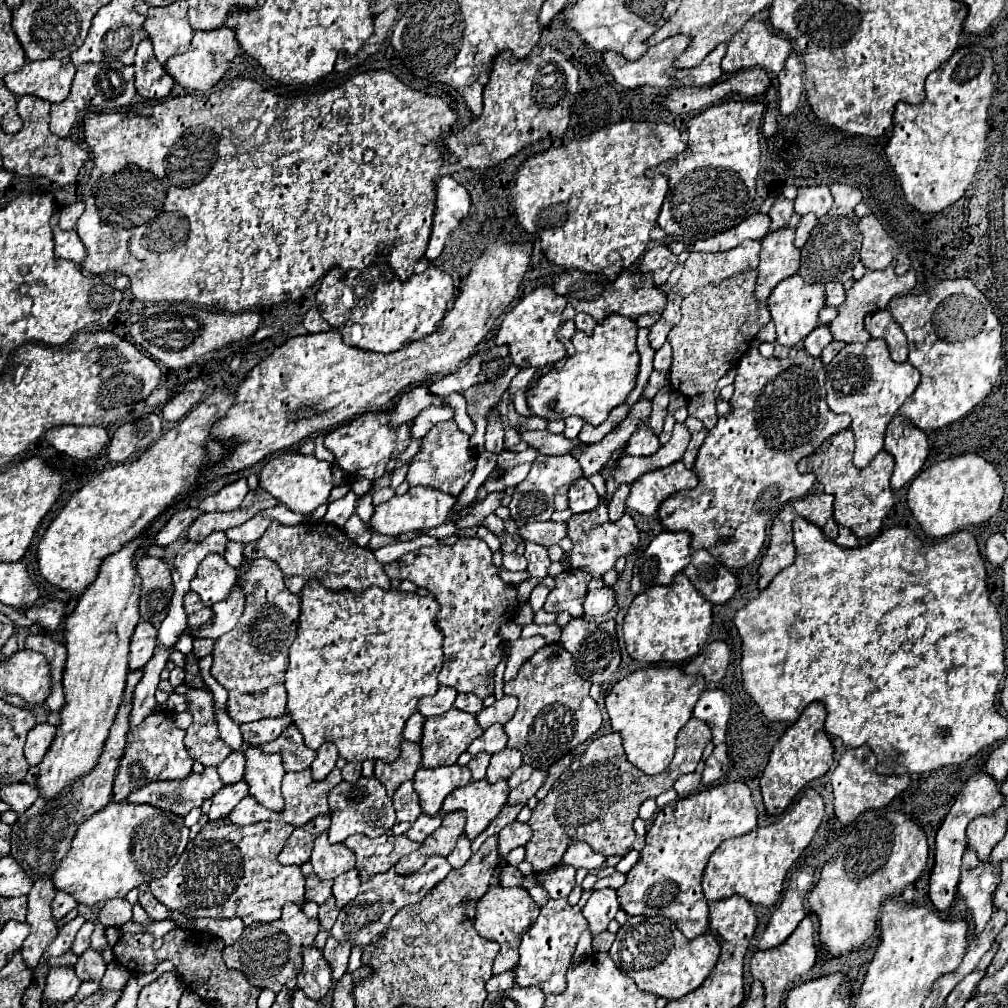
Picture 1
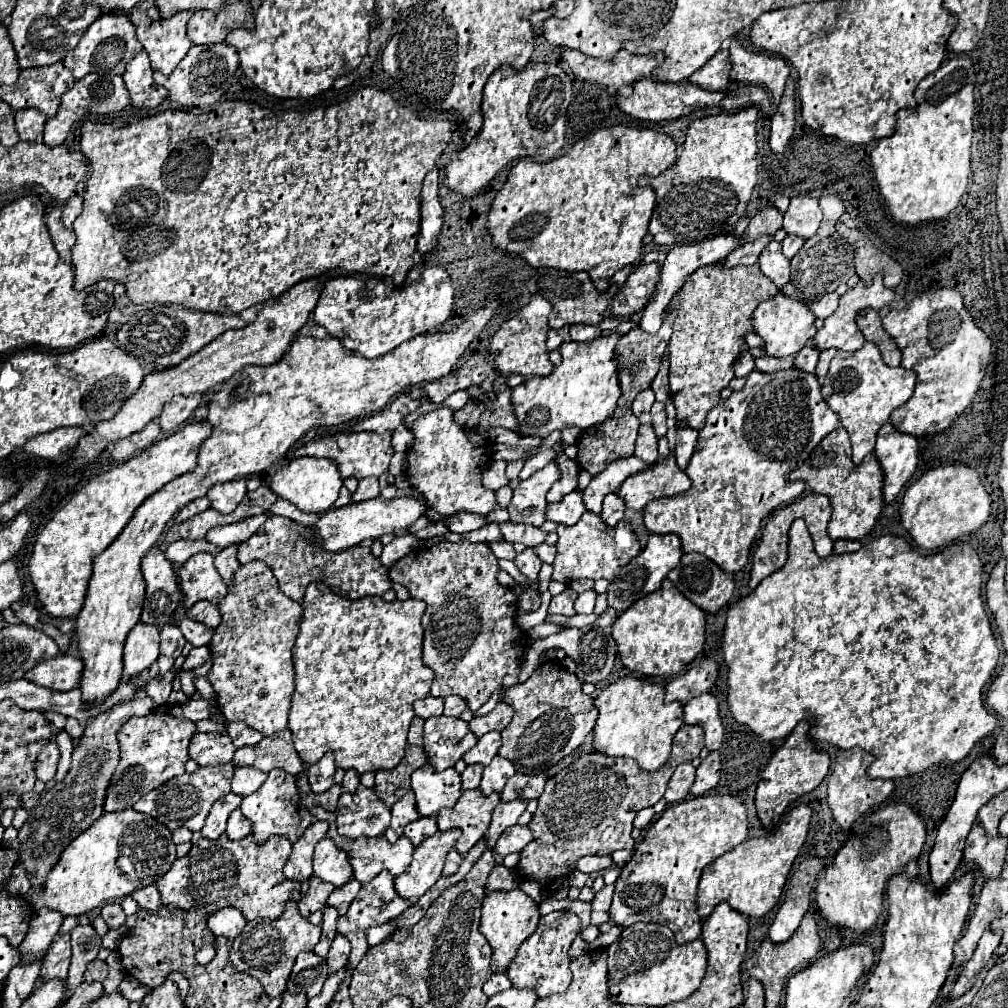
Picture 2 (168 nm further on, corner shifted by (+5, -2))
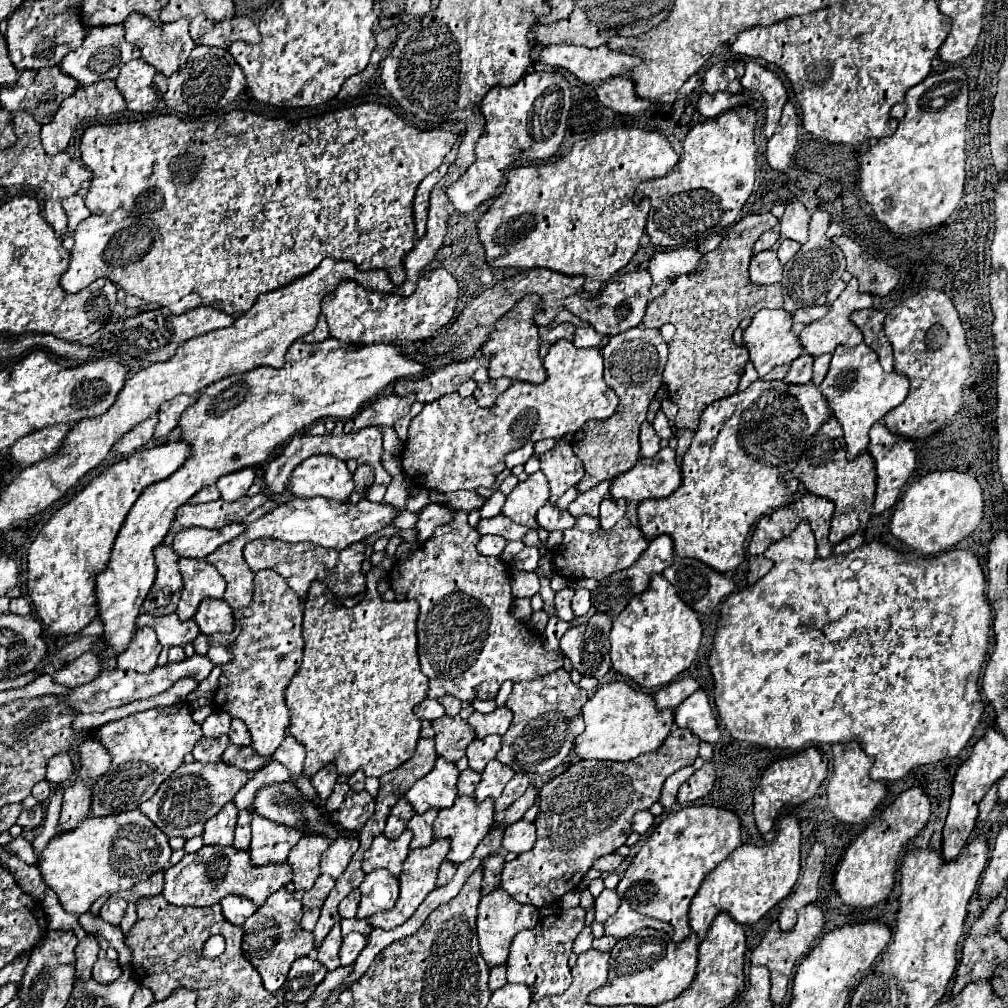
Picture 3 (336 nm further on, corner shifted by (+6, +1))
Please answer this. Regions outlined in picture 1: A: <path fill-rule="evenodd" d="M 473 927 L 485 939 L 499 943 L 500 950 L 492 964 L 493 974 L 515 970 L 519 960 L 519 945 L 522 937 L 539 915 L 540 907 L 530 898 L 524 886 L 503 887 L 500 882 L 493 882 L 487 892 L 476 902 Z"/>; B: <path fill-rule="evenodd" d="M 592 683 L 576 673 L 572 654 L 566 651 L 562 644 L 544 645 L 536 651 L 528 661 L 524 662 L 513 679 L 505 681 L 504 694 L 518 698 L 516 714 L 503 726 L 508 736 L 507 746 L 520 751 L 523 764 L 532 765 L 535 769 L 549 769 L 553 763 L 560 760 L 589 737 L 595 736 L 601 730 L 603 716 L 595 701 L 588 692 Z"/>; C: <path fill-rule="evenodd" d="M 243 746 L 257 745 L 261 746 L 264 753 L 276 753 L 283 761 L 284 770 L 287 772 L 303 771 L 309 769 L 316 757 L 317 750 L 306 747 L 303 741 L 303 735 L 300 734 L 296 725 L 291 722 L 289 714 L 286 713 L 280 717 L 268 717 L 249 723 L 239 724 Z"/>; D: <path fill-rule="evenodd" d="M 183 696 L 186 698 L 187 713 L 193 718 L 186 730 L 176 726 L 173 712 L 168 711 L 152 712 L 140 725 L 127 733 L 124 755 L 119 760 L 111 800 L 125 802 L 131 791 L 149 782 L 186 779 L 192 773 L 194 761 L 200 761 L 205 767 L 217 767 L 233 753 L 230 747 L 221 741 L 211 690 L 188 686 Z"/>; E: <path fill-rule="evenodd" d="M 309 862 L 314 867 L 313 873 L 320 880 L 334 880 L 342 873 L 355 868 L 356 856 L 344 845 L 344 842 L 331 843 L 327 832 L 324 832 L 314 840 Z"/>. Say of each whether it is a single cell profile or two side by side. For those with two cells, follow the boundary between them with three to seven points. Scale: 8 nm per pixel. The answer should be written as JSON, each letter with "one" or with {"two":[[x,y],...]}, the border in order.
{"A":"one","B":"one","C":{"two":[[291,722],[275,739],[260,745]]},"D":{"two":[[185,730],[183,743],[187,752],[195,760]]},"E":"one"}

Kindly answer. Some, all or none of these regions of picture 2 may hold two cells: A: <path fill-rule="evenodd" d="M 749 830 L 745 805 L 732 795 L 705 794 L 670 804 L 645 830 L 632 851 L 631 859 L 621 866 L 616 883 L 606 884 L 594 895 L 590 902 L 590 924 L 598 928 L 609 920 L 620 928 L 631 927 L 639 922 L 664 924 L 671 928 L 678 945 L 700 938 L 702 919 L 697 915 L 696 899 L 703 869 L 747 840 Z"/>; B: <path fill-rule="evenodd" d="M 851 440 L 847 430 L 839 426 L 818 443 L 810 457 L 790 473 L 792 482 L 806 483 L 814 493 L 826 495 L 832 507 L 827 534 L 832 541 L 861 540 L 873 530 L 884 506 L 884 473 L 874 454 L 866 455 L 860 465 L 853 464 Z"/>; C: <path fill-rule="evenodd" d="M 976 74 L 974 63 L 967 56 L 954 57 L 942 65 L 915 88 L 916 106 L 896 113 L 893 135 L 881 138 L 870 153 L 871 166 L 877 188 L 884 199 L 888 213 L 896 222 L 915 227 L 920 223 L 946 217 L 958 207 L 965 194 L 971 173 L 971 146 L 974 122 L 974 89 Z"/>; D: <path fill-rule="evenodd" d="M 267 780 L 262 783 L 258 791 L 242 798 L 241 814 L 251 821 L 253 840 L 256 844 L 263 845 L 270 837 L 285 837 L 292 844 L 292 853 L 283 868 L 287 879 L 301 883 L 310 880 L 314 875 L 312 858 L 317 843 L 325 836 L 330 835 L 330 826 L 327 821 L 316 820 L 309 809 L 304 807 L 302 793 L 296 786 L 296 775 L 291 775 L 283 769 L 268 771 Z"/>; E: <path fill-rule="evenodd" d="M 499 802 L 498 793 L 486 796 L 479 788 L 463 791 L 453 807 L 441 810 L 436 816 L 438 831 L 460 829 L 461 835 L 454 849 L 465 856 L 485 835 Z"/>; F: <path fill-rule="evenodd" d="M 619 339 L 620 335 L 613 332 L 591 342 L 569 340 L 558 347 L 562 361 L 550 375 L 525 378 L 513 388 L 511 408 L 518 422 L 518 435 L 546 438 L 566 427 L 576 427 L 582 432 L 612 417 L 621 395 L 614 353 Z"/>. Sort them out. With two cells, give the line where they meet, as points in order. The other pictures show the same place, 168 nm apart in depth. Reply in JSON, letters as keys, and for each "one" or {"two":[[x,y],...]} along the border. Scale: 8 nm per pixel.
{"A":{"two":[[614,884],[609,907],[610,919]]},"B":"one","C":"one","D":{"two":[[315,819],[303,832],[292,844]]},"E":"one","F":"one"}

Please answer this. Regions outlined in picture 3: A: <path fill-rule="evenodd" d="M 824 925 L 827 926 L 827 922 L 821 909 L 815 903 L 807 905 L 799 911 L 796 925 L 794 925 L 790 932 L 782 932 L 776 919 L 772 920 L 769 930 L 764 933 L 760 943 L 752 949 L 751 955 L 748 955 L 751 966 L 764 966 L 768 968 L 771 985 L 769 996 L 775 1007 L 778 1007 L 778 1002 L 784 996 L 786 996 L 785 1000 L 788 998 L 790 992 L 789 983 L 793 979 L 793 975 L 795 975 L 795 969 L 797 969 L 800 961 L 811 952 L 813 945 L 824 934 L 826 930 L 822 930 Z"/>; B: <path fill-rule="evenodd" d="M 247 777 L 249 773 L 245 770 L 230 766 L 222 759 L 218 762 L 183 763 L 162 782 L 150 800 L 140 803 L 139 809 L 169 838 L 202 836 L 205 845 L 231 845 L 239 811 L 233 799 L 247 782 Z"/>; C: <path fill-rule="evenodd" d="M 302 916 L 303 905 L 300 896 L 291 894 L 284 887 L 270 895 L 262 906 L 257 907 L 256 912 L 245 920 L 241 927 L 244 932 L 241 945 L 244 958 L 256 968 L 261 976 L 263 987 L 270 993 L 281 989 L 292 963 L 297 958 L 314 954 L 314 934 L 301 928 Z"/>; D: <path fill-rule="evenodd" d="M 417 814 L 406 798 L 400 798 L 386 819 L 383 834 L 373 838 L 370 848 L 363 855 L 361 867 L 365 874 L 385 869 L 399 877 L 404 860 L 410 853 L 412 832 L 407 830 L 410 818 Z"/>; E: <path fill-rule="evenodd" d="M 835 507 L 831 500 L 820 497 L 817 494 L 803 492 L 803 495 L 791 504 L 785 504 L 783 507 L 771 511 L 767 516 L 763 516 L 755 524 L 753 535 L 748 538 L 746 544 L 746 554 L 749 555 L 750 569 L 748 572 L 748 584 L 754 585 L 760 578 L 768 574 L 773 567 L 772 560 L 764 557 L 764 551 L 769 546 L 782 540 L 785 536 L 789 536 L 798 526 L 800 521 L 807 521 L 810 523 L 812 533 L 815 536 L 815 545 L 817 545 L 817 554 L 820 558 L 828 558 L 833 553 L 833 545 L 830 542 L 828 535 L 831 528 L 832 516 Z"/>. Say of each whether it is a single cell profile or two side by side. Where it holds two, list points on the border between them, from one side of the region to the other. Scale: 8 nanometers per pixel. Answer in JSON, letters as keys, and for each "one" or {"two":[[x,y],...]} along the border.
{"A":"one","B":{"two":[[232,801],[228,801],[203,824],[202,835]]},"C":"one","D":{"two":[[406,830],[395,839],[382,835]]},"E":"one"}

